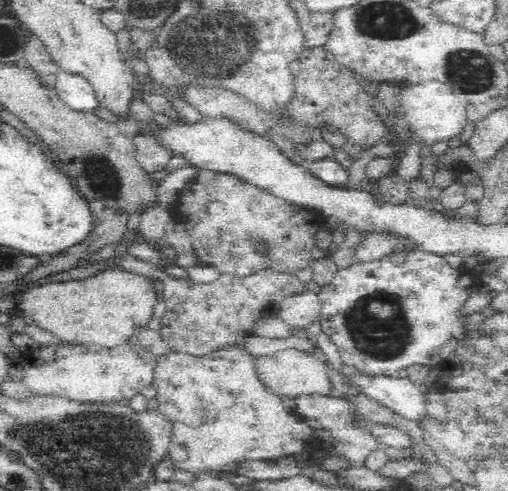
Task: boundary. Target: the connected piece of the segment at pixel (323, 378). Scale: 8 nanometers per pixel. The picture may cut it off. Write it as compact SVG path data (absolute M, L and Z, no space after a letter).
M297 348L279 350L271 355L254 355L255 373L274 395L298 398L314 393L330 395L333 390L326 365L315 354Z

